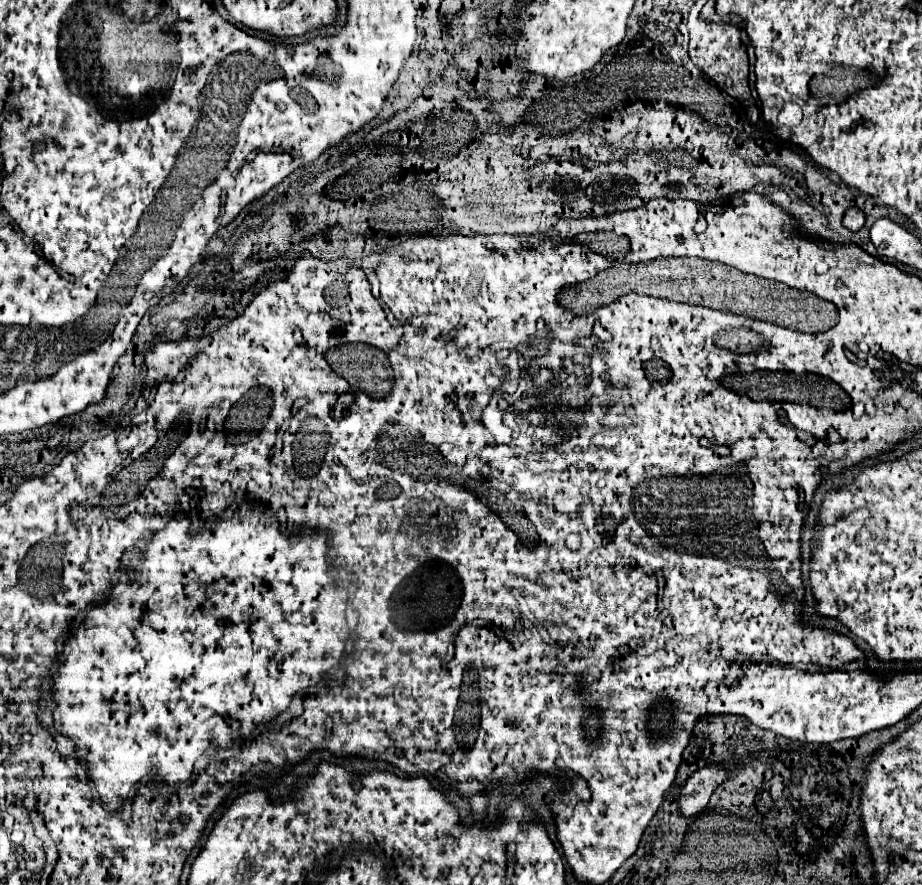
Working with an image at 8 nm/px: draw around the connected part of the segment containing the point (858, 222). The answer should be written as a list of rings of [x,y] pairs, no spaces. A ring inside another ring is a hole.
[[[852,207],[846,211],[843,219],[845,220],[846,226],[851,231],[858,231],[865,224],[865,214],[858,208]],[[847,220],[847,221],[846,221]]]

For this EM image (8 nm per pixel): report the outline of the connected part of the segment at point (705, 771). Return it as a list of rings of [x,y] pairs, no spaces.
[[[704,766],[700,770],[696,770],[686,784],[682,786],[682,796],[680,796],[680,816],[684,818],[692,818],[700,812],[706,810],[712,792],[716,790],[718,784],[722,784],[728,778],[728,770],[724,766]]]

